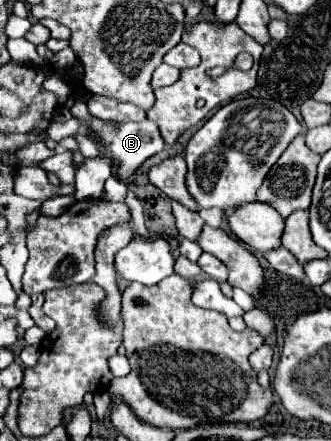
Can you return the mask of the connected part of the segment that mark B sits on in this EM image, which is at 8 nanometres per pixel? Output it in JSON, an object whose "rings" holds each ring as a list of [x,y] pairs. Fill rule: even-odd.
{"rings":[[[72,105],[70,113],[72,113],[74,119],[80,121],[80,131],[86,133],[86,135],[96,135],[102,141],[104,151],[110,157],[114,157],[114,163],[118,167],[116,175],[118,175],[120,181],[126,181],[146,159],[150,159],[152,155],[156,155],[156,153],[160,153],[164,149],[164,141],[162,141],[162,137],[158,133],[158,127],[148,119],[144,119],[140,123],[116,123],[114,127],[108,127],[106,121],[100,121],[96,117],[92,117],[88,113],[86,105]]]}

